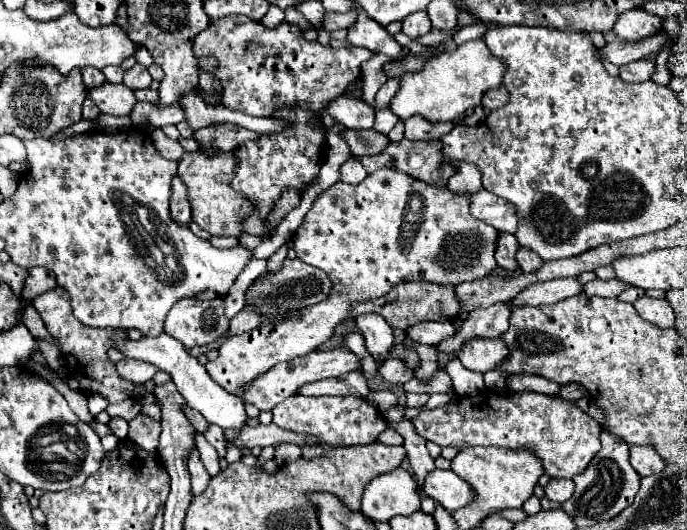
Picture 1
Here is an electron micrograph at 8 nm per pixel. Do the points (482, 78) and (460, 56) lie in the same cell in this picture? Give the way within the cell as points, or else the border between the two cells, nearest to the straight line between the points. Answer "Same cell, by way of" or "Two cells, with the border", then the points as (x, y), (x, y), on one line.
Same cell, by way of (476, 80)

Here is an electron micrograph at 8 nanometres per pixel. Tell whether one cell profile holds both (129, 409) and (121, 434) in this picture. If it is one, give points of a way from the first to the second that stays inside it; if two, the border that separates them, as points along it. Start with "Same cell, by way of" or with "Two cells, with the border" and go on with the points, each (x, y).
Two cells, with the border (110, 418), (121, 417), (129, 422)

